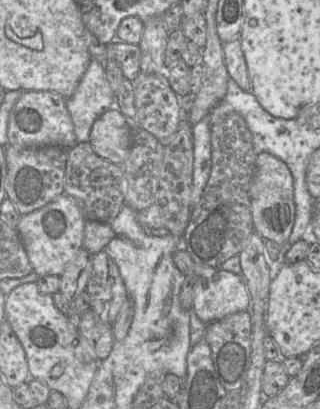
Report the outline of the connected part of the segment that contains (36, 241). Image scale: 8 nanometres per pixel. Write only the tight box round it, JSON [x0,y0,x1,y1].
[18,193,85,276]

